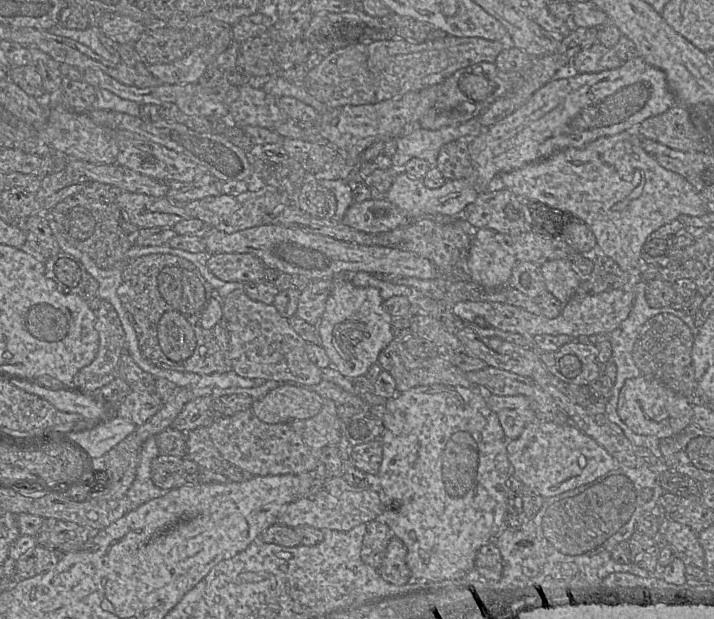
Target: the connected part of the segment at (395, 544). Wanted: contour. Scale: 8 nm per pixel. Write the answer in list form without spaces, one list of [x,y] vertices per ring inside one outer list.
[[[393,536],[387,545],[381,566],[377,570],[379,575],[391,584],[405,584],[411,577],[406,556],[407,549],[405,545],[400,539]]]

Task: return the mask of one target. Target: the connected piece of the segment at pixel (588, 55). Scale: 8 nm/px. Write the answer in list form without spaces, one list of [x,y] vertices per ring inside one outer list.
[[[600,43],[578,52],[571,62],[578,73],[598,73],[612,70],[622,65],[613,48],[607,48]]]

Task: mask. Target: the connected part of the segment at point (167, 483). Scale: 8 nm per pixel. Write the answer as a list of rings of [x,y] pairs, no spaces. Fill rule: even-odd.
[[[159,455],[151,463],[151,479],[162,490],[197,484],[200,468],[187,457]]]

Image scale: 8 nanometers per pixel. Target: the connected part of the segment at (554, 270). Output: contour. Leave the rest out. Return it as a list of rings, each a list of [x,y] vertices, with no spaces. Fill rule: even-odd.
[[[568,259],[548,260],[540,265],[545,288],[562,304],[569,301],[582,283]]]

